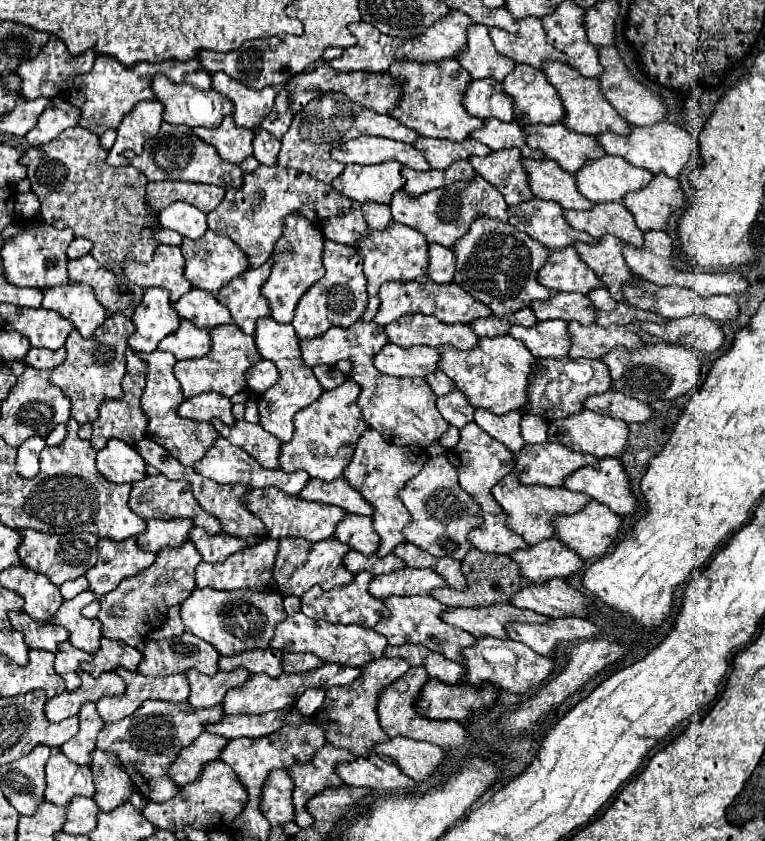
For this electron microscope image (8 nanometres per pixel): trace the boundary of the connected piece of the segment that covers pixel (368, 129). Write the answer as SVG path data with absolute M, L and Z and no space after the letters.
M326 93L326 95L310 101L302 109L302 113L294 115L294 121L292 121L288 133L282 137L282 149L278 153L276 165L294 167L304 173L310 173L312 177L318 177L324 183L330 183L344 169L342 163L336 163L330 157L330 149L342 141L348 141L348 139L354 139L360 135L390 137L394 141L402 141L402 143L414 143L414 139L418 137L418 133L414 129L404 127L400 121L392 119L390 115L380 115L380 113L362 109L360 105L352 103L342 93Z

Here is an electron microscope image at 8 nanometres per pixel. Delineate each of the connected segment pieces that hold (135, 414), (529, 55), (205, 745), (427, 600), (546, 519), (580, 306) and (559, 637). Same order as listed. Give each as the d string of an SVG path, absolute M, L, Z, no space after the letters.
M130 347L126 351L126 361L128 361L128 371L124 375L124 397L122 399L108 399L108 401L104 401L100 405L100 409L98 409L98 419L92 423L94 433L92 433L92 439L90 441L92 441L92 445L96 449L104 449L106 443L108 443L108 439L112 439L112 437L122 439L128 445L134 445L146 433L148 417L140 409L140 395L142 395L142 389L144 389L146 363Z
M536 17L518 19L518 33L508 33L502 29L490 29L490 39L496 45L496 51L504 57L526 63L542 69L542 61L556 59L566 61L566 55L546 43L546 33L542 29L542 21Z
M206 731L200 733L200 737L196 737L196 741L192 741L190 747L178 753L174 765L168 769L168 777L180 787L194 781L208 761L218 759L218 753L226 743L226 737L218 737Z
M388 597L384 605L390 609L390 617L384 617L374 625L376 633L382 633L388 639L388 645L404 645L404 643L418 643L424 645L436 653L442 653L450 661L462 661L462 649L468 645L474 645L474 637L458 627L446 625L440 621L440 613L446 609L440 601L432 597Z
M514 473L506 475L500 483L496 483L492 487L492 495L496 499L496 503L502 507L502 511L506 513L506 525L524 537L524 541L528 545L536 545L538 541L550 539L554 535L554 527L550 523L554 513L576 513L580 511L590 497L582 495L582 493L572 493L564 487L560 489L546 489L546 485L522 485Z
M554 293L546 301L532 301L530 309L538 321L546 319L564 319L590 325L596 319L590 299L582 293Z
M548 617L542 625L530 625L530 623L510 623L506 625L506 635L512 641L520 641L528 645L530 649L538 651L540 655L552 655L552 649L560 641L582 641L590 639L592 635L600 633L600 627L592 625L586 619L580 617Z

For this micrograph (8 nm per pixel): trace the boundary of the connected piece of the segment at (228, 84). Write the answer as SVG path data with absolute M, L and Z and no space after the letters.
M222 71L212 75L212 89L226 95L232 101L232 105L234 105L232 117L234 117L236 125L252 129L252 131L256 127L260 127L262 119L272 111L274 97L276 97L272 87L254 91L254 89L240 85L238 81L232 81Z

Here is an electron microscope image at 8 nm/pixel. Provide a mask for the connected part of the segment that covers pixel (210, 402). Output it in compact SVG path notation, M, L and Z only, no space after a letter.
M200 393L190 399L184 399L182 405L178 407L178 415L198 421L210 421L218 417L226 425L232 425L234 417L230 413L230 407L232 403L228 397L222 397L218 393Z

